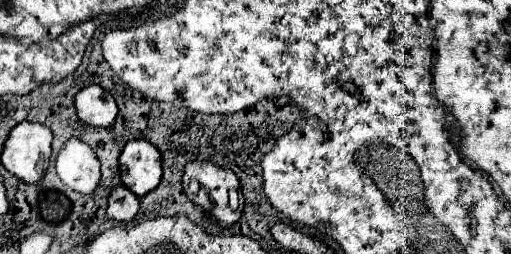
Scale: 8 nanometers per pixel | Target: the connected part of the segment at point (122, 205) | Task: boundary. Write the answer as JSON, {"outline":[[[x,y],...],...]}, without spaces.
{"outline":[[[125,186],[113,188],[113,192],[109,194],[107,216],[111,220],[131,222],[137,212],[139,212],[139,198],[135,194],[131,194],[131,190],[127,190]]]}

